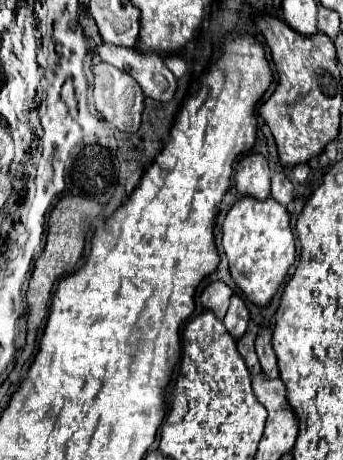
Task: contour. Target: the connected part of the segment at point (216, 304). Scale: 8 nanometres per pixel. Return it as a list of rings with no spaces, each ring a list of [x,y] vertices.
[[[217,280],[217,282],[211,282],[211,284],[203,290],[203,294],[201,294],[201,304],[203,304],[207,310],[211,310],[219,320],[223,320],[223,316],[225,316],[225,312],[227,312],[227,306],[229,306],[231,294],[233,294],[233,290],[231,290],[225,282]]]

